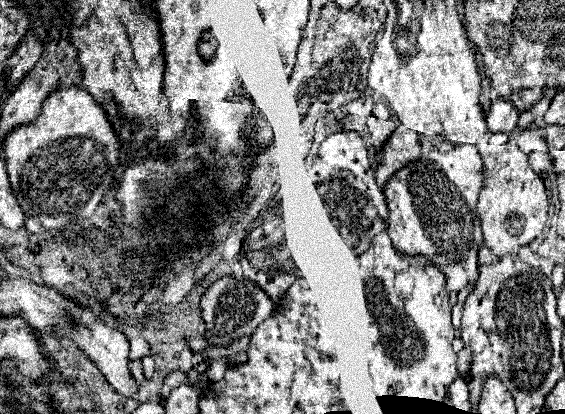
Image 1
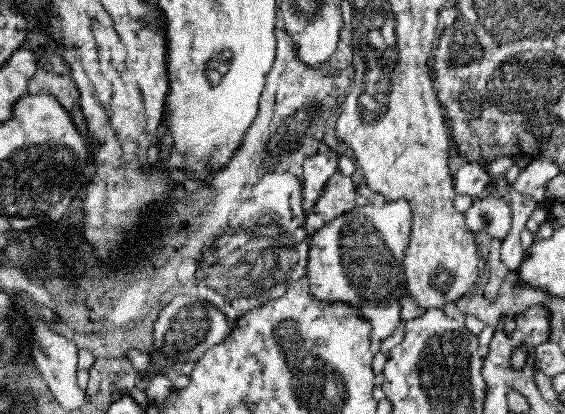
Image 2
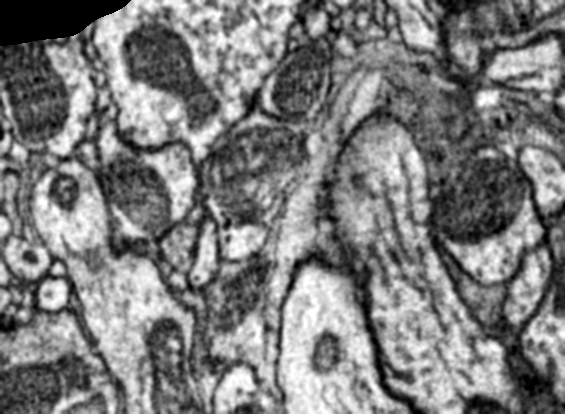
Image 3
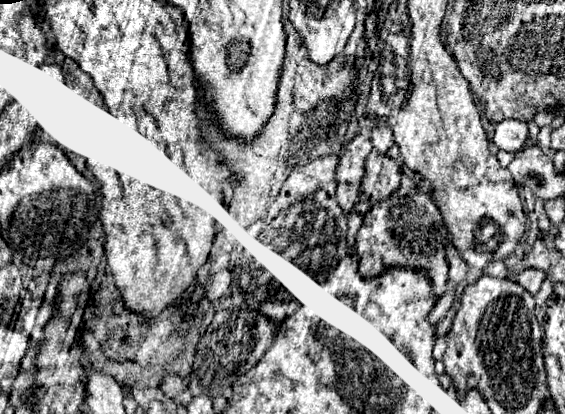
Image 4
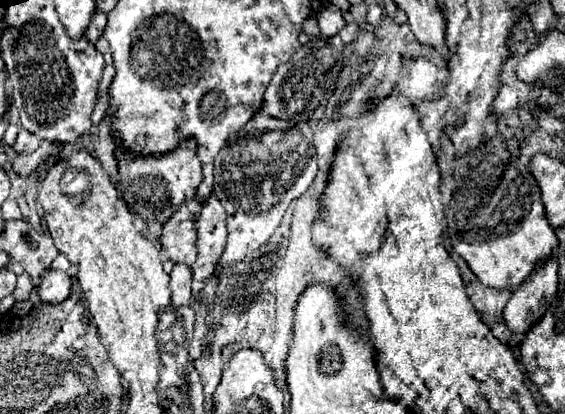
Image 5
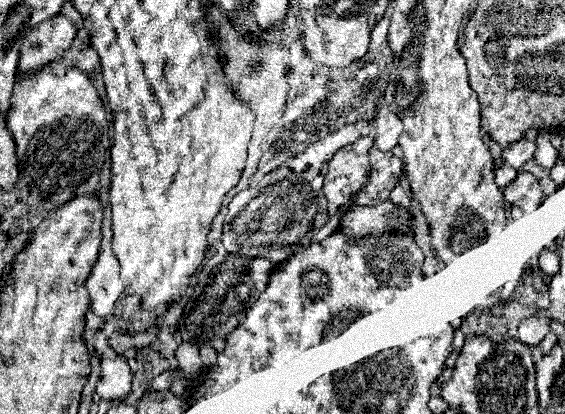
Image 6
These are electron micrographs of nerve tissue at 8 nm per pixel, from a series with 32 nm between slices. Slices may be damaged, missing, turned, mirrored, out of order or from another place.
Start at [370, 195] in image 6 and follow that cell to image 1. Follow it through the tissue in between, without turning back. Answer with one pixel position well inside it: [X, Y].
[403, 148]

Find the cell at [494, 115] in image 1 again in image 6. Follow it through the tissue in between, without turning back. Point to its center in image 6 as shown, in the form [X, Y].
[519, 154]

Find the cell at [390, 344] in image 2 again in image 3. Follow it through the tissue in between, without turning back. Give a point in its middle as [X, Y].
[91, 125]

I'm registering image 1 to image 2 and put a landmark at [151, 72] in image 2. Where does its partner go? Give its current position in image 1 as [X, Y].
[149, 49]

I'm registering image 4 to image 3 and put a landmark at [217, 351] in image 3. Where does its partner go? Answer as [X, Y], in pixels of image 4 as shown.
[345, 71]

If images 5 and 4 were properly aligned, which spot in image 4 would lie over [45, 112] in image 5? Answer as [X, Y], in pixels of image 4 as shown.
[509, 311]

